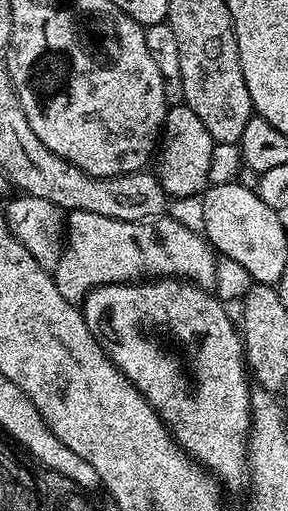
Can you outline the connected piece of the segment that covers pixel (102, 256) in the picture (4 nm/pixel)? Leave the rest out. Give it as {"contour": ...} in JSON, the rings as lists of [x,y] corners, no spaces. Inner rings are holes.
{"contour":[[[74,210],[68,215],[65,227],[65,248],[61,252],[59,264],[51,272],[59,288],[59,296],[74,304],[85,301],[85,295],[97,286],[106,286],[116,282],[135,282],[138,280],[156,280],[182,276],[184,279],[206,288],[212,287],[216,280],[216,266],[213,246],[196,230],[187,229],[182,223],[170,216],[158,216],[143,222],[115,220],[99,216],[95,212]]]}

